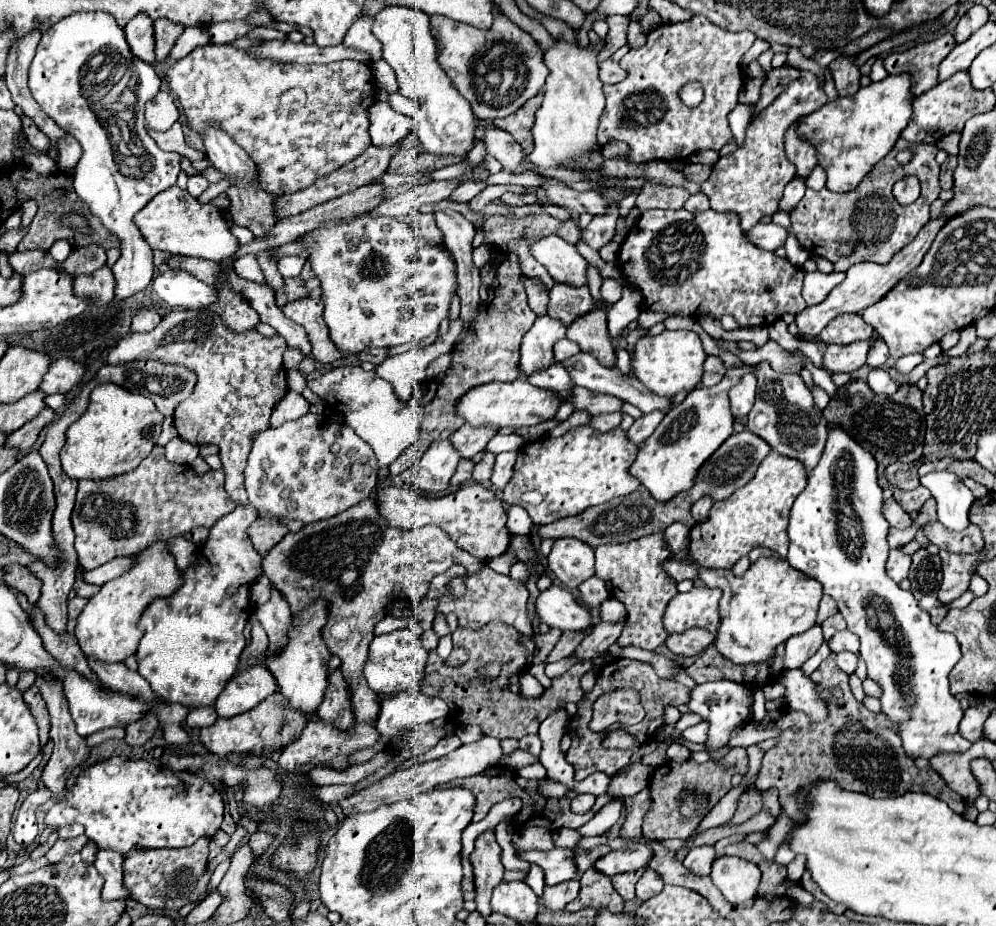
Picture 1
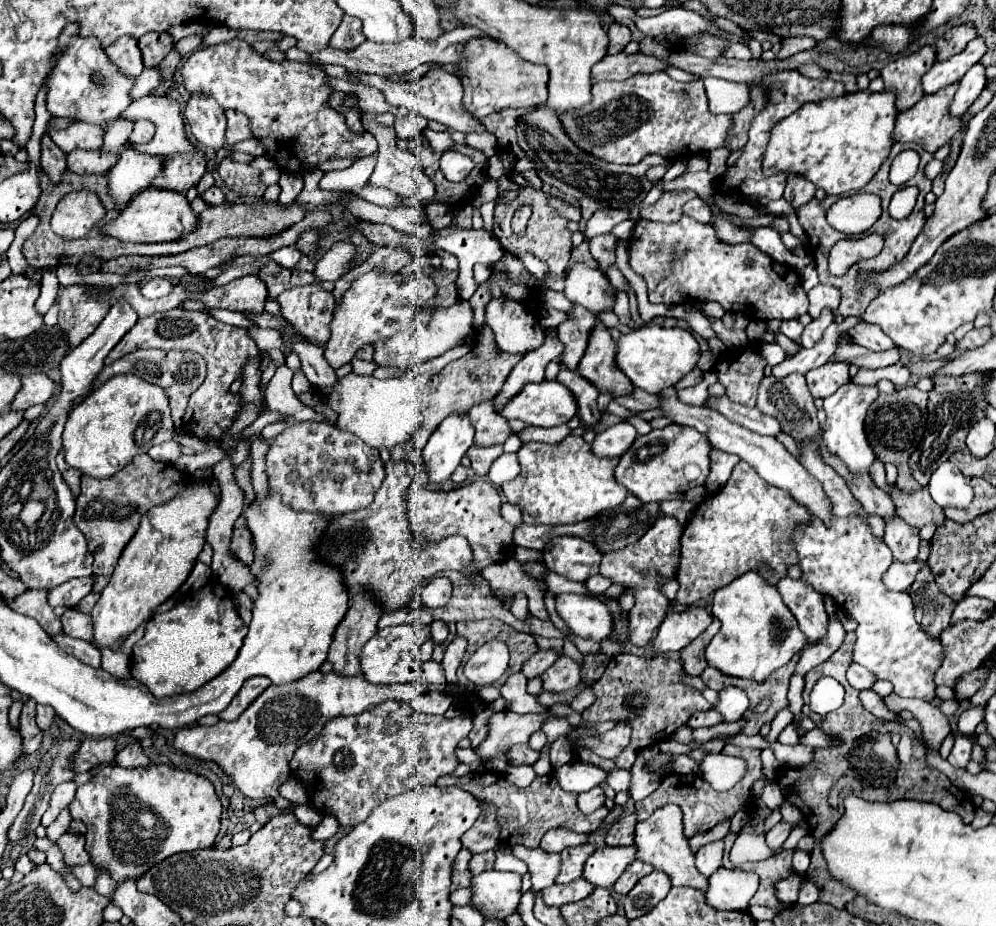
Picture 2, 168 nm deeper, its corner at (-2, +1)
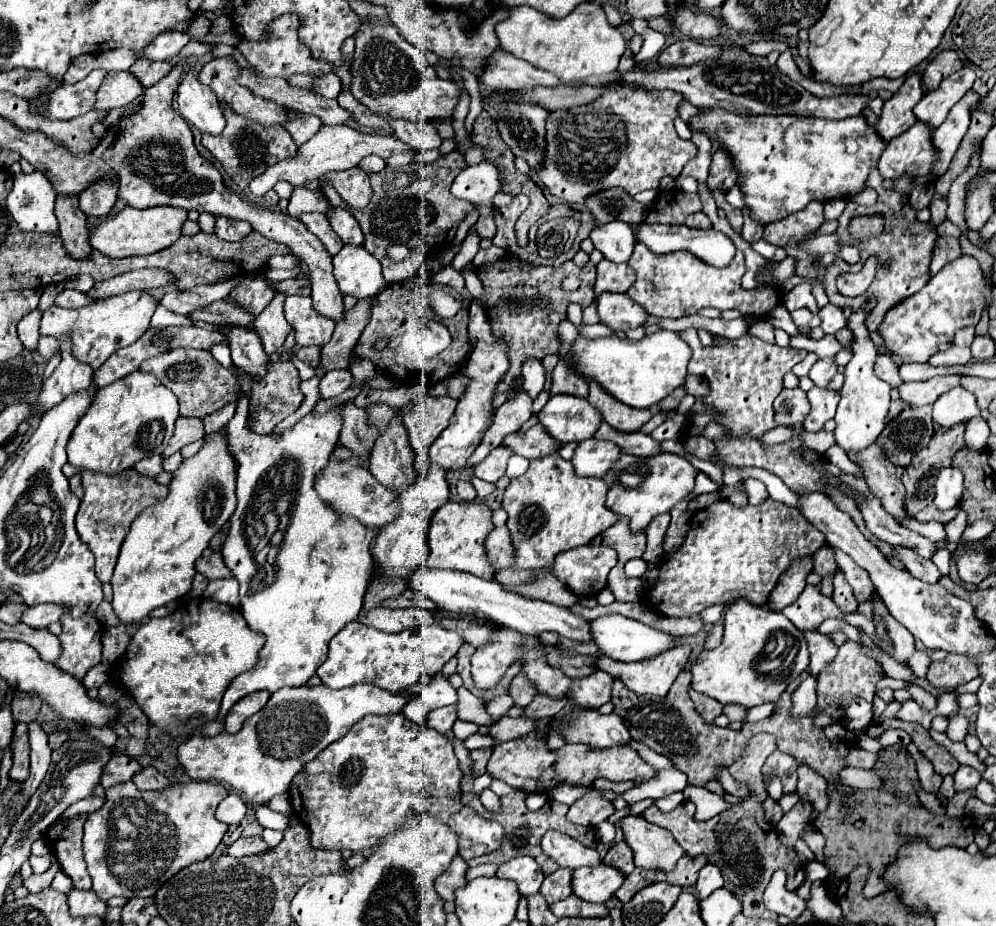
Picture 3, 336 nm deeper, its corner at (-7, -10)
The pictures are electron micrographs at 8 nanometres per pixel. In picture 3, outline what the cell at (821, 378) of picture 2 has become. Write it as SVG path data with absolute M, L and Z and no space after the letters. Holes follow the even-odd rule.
M812 388L808 392L808 400L812 404L812 412L808 414L804 428L810 432L818 432L826 420L834 418L836 412L836 404L840 400L840 392L838 390L826 390L826 388Z

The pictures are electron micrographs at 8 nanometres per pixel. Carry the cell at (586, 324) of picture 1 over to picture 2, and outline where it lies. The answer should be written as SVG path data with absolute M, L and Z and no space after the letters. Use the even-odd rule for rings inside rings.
M603 323L595 325L595 333L591 333L591 345L587 347L577 371L581 377L593 383L599 393L611 393L613 399L633 393L631 381L627 381L627 377L615 369L615 341Z

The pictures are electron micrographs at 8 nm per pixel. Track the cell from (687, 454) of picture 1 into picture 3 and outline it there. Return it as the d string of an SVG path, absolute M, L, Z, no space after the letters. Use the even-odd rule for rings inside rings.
M660 452L648 458L622 454L612 470L604 476L610 486L606 506L620 516L628 516L632 532L644 530L656 514L670 512L672 506L688 500L694 490L696 472L698 470L684 456L672 452Z

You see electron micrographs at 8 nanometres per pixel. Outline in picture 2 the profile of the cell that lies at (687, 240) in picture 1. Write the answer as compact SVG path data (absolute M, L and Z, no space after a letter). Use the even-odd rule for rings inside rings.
M683 215L677 223L653 223L653 221L639 221L629 241L629 265L635 273L639 273L647 281L649 301L651 303L665 303L665 305L679 305L687 299L695 301L717 301L723 305L725 311L745 315L747 319L757 321L771 321L771 319L795 319L807 313L807 295L799 285L799 275L785 265L771 259L767 253L761 253L751 243L739 245L723 245L715 239L715 233L707 225L699 225L691 221L691 217ZM751 259L753 265L745 265Z

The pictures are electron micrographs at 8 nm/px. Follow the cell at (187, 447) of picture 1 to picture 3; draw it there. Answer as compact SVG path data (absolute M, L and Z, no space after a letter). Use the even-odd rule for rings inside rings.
M156 454L156 456L150 456L150 458L146 458L146 460L140 460L138 464L134 464L134 468L136 468L140 474L144 474L144 476L158 476L158 474L164 472L162 462L164 462L164 456Z

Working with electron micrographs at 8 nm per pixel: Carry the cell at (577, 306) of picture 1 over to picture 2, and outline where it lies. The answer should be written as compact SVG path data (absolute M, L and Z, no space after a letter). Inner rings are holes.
M575 305L571 311L569 311L569 319L565 323L561 323L557 327L557 333L559 333L559 341L563 343L563 353L559 355L559 363L571 371L577 369L585 349L587 349L587 341L589 341L589 335L595 327L595 315L593 313L587 313L587 309Z

